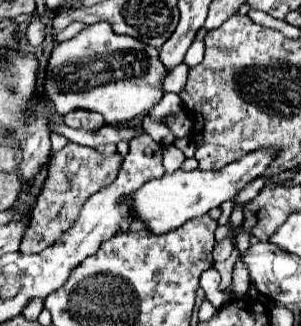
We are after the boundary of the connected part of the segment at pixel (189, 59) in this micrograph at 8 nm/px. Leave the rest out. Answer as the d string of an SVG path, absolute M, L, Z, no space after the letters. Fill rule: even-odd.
M195 40L195 42L189 46L187 56L185 56L185 60L183 60L183 62L185 62L189 68L193 68L193 66L201 64L203 54L205 54L205 46L203 46L203 42L201 42L201 40Z

